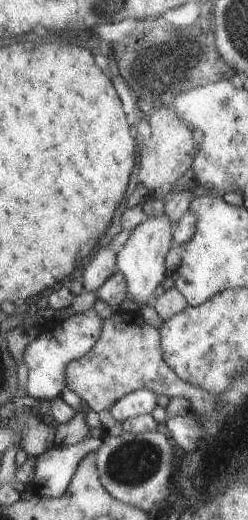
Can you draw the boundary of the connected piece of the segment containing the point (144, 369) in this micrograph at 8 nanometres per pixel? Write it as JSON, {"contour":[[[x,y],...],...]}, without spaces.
{"contour":[[[115,309],[114,314],[102,322],[102,330],[94,346],[82,358],[76,358],[64,368],[64,384],[86,406],[87,410],[99,412],[109,409],[121,396],[136,389],[146,389],[155,395],[164,395],[188,400],[189,406],[199,417],[218,412],[220,404],[215,396],[198,386],[182,382],[162,360],[157,329],[147,325],[138,310]]]}

